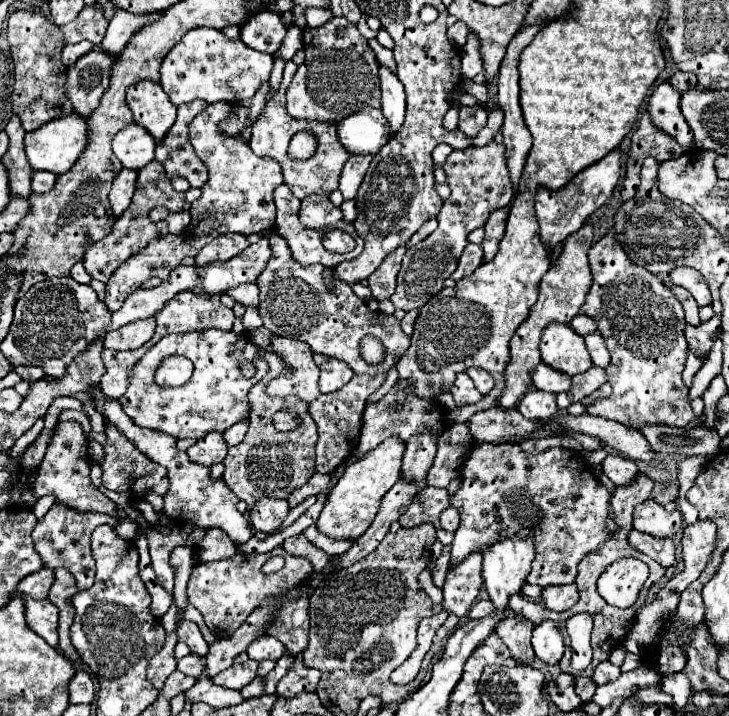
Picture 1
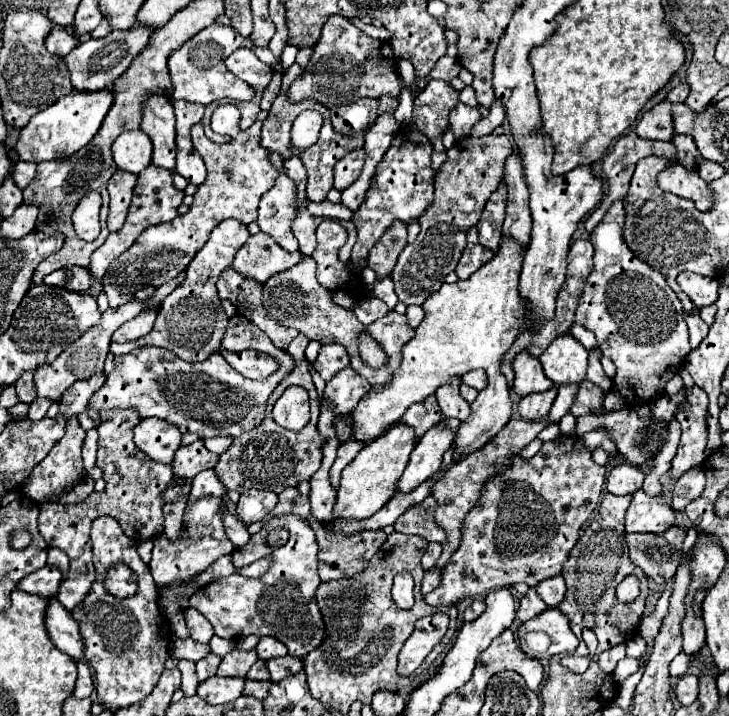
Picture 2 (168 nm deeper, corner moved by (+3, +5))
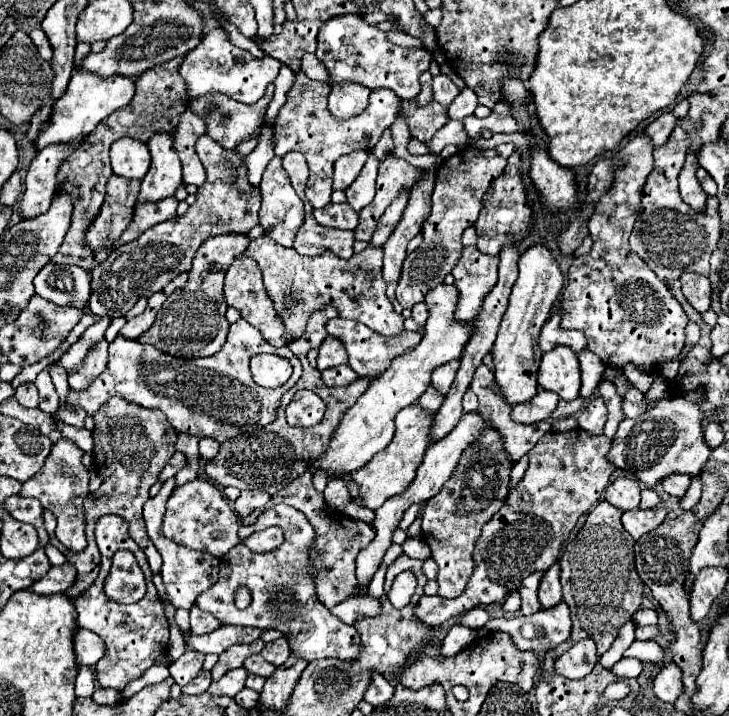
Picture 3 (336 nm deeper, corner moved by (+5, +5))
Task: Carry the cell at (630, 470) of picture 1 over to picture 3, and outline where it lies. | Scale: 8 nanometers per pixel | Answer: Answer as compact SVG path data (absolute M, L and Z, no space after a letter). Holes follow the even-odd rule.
M617 478L605 488L605 500L621 510L633 510L641 500L639 482L631 478Z

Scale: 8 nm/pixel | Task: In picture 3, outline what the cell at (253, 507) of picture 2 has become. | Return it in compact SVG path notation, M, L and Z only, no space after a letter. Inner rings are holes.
M243 490L241 496L235 500L233 508L243 518L243 516L249 516L253 510L263 508L269 500L271 500L271 496L263 490Z

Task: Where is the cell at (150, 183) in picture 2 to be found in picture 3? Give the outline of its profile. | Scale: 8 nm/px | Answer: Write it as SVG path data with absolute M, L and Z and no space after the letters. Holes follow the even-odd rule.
M163 198L161 202L137 202L135 212L133 212L133 222L127 226L125 234L121 234L121 238L109 250L97 250L95 252L97 264L105 262L105 256L109 256L111 250L121 248L121 246L133 242L135 238L139 238L141 232L145 232L147 228L175 218L177 216L177 206L179 206L177 198Z

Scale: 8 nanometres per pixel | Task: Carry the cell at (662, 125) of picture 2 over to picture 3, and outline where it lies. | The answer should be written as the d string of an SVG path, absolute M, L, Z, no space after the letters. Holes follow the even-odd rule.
M639 130L637 136L619 150L617 158L625 164L615 172L613 188L601 198L589 220L593 250L571 264L569 284L561 298L561 308L565 310L561 328L583 330L589 350L619 370L633 364L639 370L657 372L683 350L685 326L689 322L671 290L631 252L627 242L639 212L641 188L651 170L651 152L653 142L649 142L645 130Z

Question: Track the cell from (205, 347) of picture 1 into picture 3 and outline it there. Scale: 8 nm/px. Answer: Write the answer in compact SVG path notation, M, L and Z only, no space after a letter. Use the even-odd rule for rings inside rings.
M245 318L237 320L229 326L227 344L209 358L197 360L181 360L171 354L163 354L155 346L139 344L137 340L129 340L117 336L109 344L109 364L105 372L91 384L89 390L69 392L67 402L71 406L83 408L89 416L93 416L109 398L121 396L133 404L143 408L161 410L167 416L167 422L177 432L195 434L197 438L213 438L217 442L225 442L235 438L241 432L249 432L257 426L265 426L275 420L277 406L281 396L301 378L301 362L299 358L283 348L273 348L255 326L249 326ZM261 352L277 352L287 356L293 364L293 376L279 388L263 388L253 382L249 372L249 358Z

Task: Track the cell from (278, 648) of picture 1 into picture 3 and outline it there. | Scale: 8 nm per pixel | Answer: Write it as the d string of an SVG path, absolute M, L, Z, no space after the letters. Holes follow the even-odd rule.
M279 638L279 640L275 640L275 642L269 642L269 644L265 644L265 648L263 648L263 652L261 652L261 656L267 660L267 662L271 662L271 664L275 664L275 666L281 666L287 658L289 658L289 644L287 644L287 640L285 638Z

